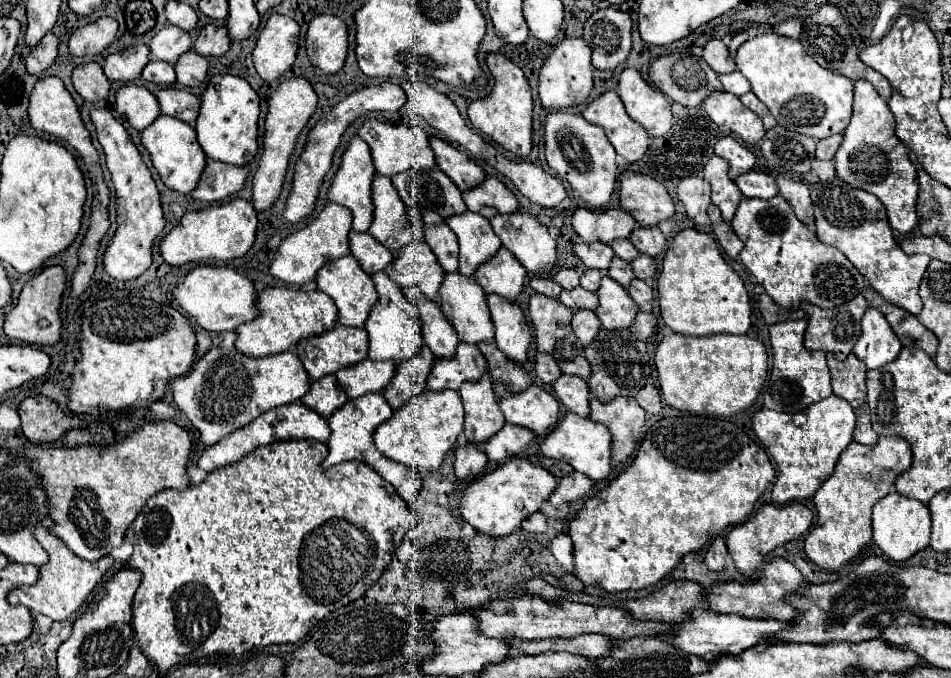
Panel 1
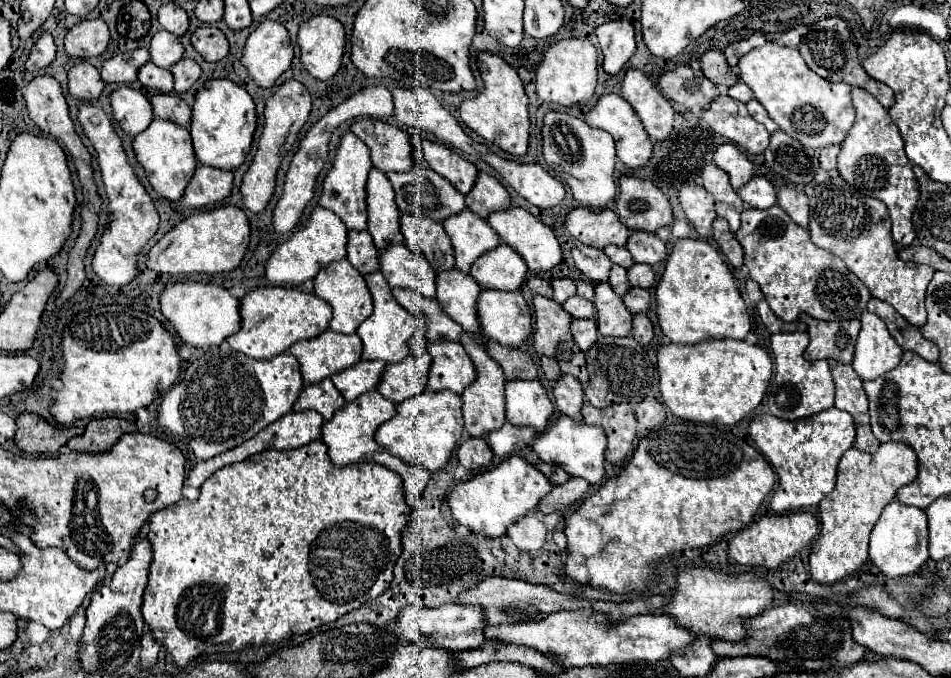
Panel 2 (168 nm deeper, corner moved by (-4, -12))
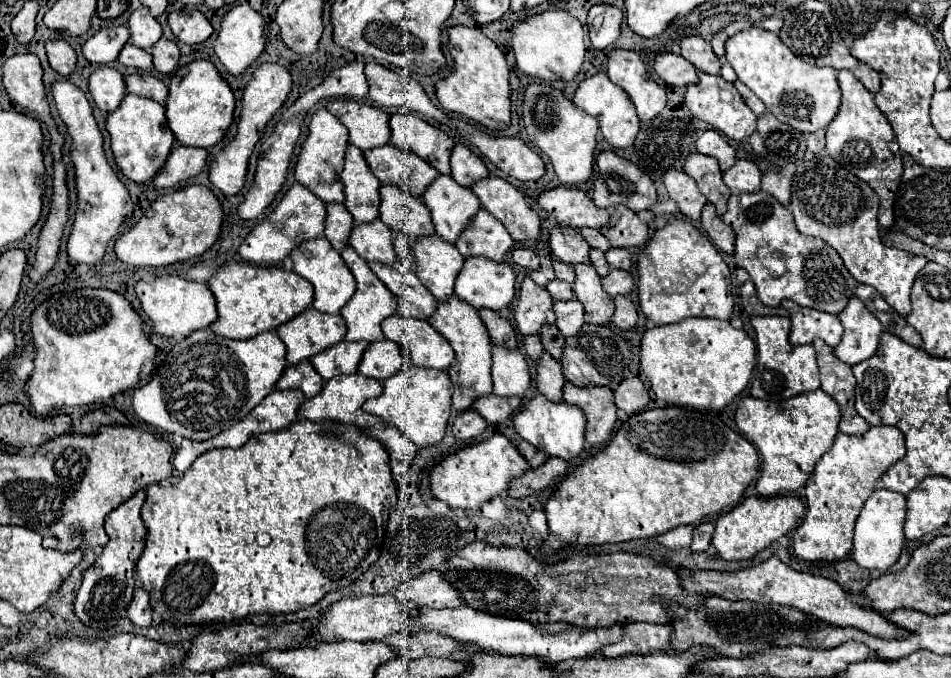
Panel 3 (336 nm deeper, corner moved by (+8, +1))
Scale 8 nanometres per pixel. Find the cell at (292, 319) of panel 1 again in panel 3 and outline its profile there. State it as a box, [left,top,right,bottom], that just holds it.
[209,262,313,340]

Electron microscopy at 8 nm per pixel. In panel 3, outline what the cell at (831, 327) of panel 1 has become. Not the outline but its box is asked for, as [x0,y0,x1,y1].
[781,300,843,348]

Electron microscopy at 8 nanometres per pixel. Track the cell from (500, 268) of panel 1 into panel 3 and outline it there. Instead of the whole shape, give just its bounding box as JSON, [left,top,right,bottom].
[455,210,515,262]

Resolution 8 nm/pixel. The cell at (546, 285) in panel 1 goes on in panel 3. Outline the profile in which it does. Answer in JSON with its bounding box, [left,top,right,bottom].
[513,248,539,270]

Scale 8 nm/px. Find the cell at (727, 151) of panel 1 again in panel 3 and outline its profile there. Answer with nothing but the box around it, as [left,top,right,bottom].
[697,130,735,170]

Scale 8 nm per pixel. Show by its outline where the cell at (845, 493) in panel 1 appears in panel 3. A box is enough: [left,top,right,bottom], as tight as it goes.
[793,426,905,560]

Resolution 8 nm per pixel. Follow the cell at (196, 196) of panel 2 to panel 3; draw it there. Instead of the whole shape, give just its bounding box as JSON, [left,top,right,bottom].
[153,146,207,188]

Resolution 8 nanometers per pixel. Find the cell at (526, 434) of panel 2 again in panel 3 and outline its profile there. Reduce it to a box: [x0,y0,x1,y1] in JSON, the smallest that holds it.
[473,394,521,426]

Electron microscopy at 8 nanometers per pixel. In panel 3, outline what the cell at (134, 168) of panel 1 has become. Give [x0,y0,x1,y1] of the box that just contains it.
[53,80,135,264]

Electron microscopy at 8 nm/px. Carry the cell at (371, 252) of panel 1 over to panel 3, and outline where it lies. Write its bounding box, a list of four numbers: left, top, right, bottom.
[325,204,353,252]

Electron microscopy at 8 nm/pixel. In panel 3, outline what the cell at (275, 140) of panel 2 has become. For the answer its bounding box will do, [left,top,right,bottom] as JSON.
[209,64,293,196]

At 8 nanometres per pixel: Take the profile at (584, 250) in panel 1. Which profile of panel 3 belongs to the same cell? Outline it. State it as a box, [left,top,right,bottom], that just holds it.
[551,228,591,264]

